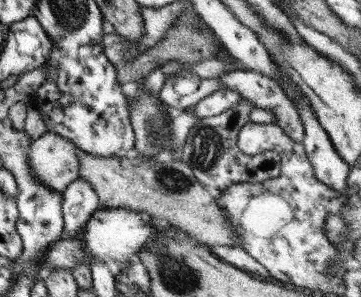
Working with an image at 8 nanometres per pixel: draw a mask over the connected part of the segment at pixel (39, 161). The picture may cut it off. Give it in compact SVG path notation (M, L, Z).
M44 132L27 147L26 163L32 177L56 193L78 178L78 161L77 147L54 133Z

